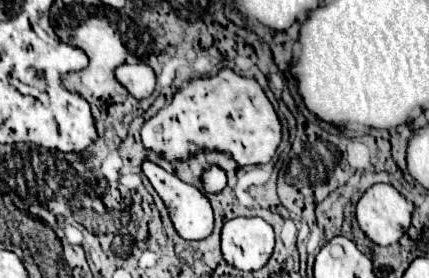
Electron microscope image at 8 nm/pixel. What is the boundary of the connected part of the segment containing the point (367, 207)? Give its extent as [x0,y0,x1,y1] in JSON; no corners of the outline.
[357,184,413,246]

